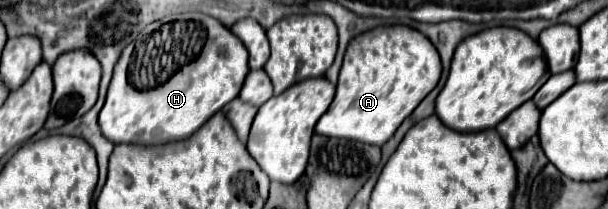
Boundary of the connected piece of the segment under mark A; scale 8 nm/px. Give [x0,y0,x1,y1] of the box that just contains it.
[315,25,441,145]

